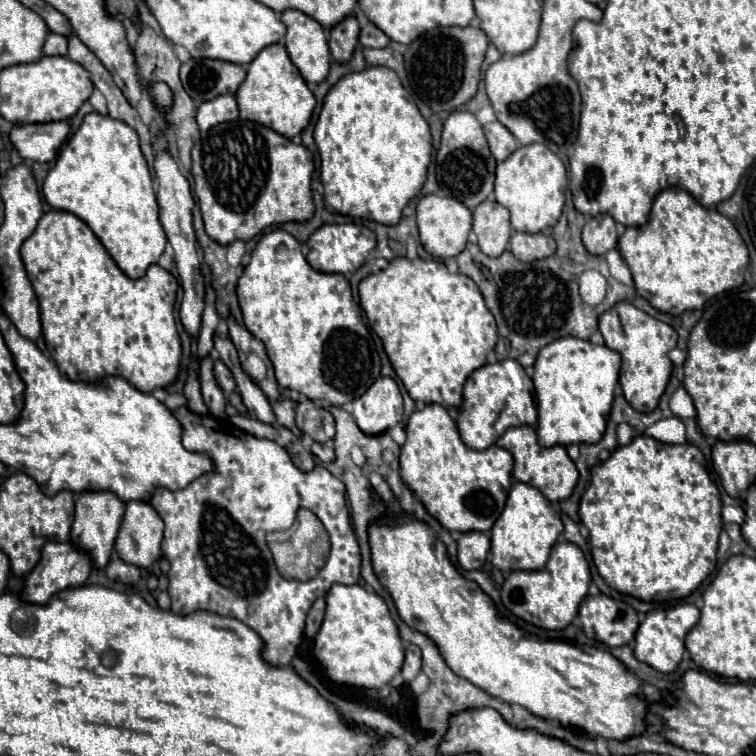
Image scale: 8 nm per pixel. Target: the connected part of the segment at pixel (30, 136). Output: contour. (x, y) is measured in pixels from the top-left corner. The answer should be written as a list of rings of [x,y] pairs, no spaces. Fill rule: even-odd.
[[[66,121],[16,125],[10,133],[10,141],[24,159],[38,163],[54,163],[68,133],[70,125]]]

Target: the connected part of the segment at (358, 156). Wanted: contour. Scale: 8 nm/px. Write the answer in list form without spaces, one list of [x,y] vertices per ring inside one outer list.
[[[366,67],[360,73],[342,77],[326,95],[322,113],[314,127],[314,141],[320,151],[322,167],[320,179],[324,185],[326,209],[352,218],[367,219],[396,225],[402,209],[414,199],[426,183],[426,171],[432,161],[432,135],[426,119],[420,115],[416,103],[408,99],[398,75],[388,67]]]

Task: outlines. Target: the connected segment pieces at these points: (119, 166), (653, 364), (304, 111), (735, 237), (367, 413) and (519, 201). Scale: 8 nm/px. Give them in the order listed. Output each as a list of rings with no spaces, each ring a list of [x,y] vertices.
[[[98,113],[86,115],[80,129],[70,137],[66,147],[60,151],[56,165],[48,171],[42,193],[52,209],[68,211],[68,213],[80,217],[94,231],[94,235],[112,255],[116,265],[130,279],[140,279],[146,273],[146,269],[150,265],[158,263],[160,255],[164,253],[166,235],[164,235],[164,229],[160,227],[160,219],[158,219],[158,203],[156,203],[152,175],[150,175],[148,163],[140,151],[138,133],[124,121],[112,119],[108,115],[98,115]]]
[[[626,301],[616,303],[610,311],[606,311],[600,317],[598,329],[604,335],[606,345],[622,355],[620,385],[624,389],[626,401],[632,409],[640,413],[652,413],[658,407],[660,397],[670,381],[672,361],[668,357],[668,351],[676,347],[678,333],[670,325],[650,317],[648,313],[636,309],[632,303]]]
[[[280,43],[268,45],[248,65],[246,73],[248,73],[246,81],[240,85],[240,89],[236,93],[239,118],[270,127],[288,139],[300,135],[312,119],[316,99],[314,99],[312,91],[308,89],[306,81],[302,79],[300,71],[290,61],[286,47]]]
[[[678,187],[664,189],[656,197],[646,225],[624,231],[618,251],[632,271],[636,291],[654,309],[670,315],[700,309],[714,295],[740,287],[750,263],[746,243],[732,221],[714,209],[704,209]]]
[[[380,377],[354,401],[352,417],[366,435],[378,435],[402,421],[402,395],[394,379]]]
[[[532,143],[516,149],[504,163],[496,167],[496,201],[510,211],[510,223],[522,233],[540,233],[554,227],[562,215],[566,201],[568,175],[558,155],[554,155],[544,143]]]

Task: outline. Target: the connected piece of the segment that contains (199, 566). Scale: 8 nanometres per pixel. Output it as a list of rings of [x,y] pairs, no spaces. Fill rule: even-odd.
[[[186,407],[176,409],[174,415],[184,427],[184,437],[182,437],[184,447],[188,451],[208,453],[214,459],[216,469],[212,473],[202,475],[200,479],[190,483],[186,489],[180,489],[180,491],[156,489],[150,499],[150,505],[156,509],[156,513],[162,517],[166,525],[162,553],[170,561],[168,593],[172,599],[172,611],[178,615],[188,615],[192,611],[212,611],[224,617],[234,617],[246,623],[250,629],[254,629],[264,639],[266,643],[264,659],[268,663],[290,665],[302,641],[306,613],[312,607],[312,603],[318,597],[326,595],[334,583],[354,585],[360,579],[362,559],[360,559],[360,547],[358,547],[354,529],[350,525],[350,513],[346,509],[344,483],[336,479],[322,465],[314,467],[308,473],[296,469],[286,449],[282,449],[274,441],[248,435],[236,429],[230,421],[226,423],[224,419],[214,419],[212,415],[200,417],[200,415],[194,415]],[[300,507],[310,509],[330,533],[330,555],[324,567],[314,579],[308,579],[304,583],[296,579],[280,577],[280,573],[276,571],[274,559],[270,555],[270,549],[266,545],[266,533],[288,529],[294,523],[296,511]]]

